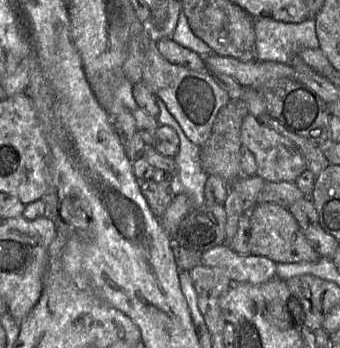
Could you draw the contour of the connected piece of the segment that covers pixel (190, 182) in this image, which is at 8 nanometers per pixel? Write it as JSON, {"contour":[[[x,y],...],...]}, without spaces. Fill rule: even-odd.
{"contour":[[[157,98],[156,103],[160,110],[157,119],[159,125],[169,126],[175,130],[179,137],[180,150],[174,159],[177,166],[176,175],[156,170],[152,179],[157,183],[174,187],[175,194],[184,192],[190,200],[192,210],[198,209],[205,204],[205,182],[208,177],[200,163],[201,147],[188,139],[161,99]]]}

